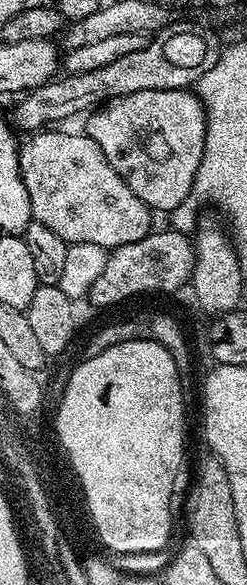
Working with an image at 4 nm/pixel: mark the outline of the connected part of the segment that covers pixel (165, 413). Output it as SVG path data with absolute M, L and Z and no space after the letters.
M153 340L123 342L95 358L84 357L79 367L71 374L67 387L63 390L63 399L59 402L59 411L55 414L55 434L67 441L69 457L75 458L77 472L83 474L85 492L91 497L89 512L92 514L91 526L99 533L99 538L110 549L119 553L147 553L150 550L161 550L168 545L167 537L171 534L171 493L175 490L175 477L183 466L183 425L187 418L183 415L183 397L185 391L179 379L177 364L169 352Z

